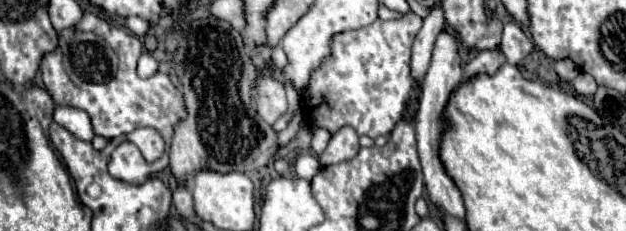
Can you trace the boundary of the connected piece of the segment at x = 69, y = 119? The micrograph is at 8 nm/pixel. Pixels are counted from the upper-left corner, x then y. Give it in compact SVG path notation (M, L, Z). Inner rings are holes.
M57 107L53 113L53 121L65 127L71 135L79 137L81 141L91 141L95 137L91 129L91 119L87 113L74 107Z

